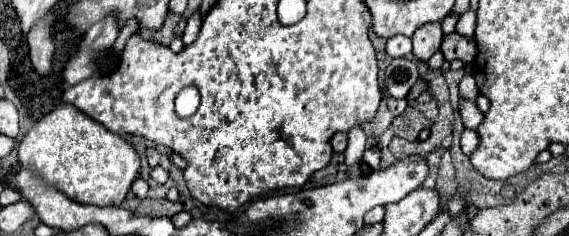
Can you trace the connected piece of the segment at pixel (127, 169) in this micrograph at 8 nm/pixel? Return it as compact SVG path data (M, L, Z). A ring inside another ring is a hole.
M61 104L23 136L19 162L33 166L47 184L81 204L119 206L139 176L139 154L119 134L109 132L73 104Z

